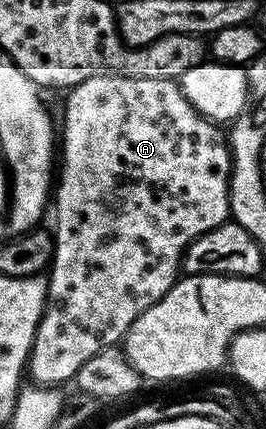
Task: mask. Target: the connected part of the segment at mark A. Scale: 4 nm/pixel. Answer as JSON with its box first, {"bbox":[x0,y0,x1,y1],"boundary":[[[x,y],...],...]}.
{"bbox":[28,74,232,388],"boundary":[[[97,74],[80,84],[69,87],[66,98],[66,112],[63,114],[60,130],[60,162],[62,158],[62,179],[57,179],[52,202],[58,205],[58,223],[52,226],[54,235],[54,261],[46,278],[46,309],[38,321],[34,343],[30,349],[28,378],[42,388],[58,388],[61,382],[75,377],[84,360],[92,360],[96,352],[109,346],[118,346],[125,339],[130,325],[142,312],[173,288],[180,277],[182,255],[194,241],[212,228],[224,224],[230,218],[230,168],[232,159],[227,139],[215,123],[203,118],[192,108],[184,96],[181,85],[175,79],[148,80],[123,74]]]}

